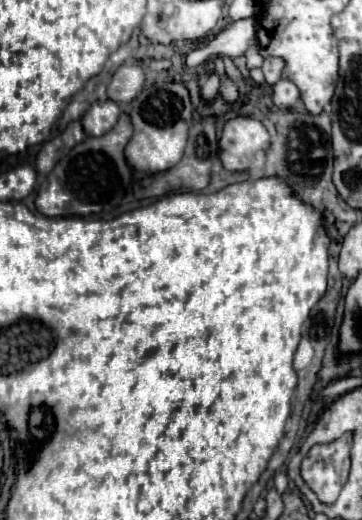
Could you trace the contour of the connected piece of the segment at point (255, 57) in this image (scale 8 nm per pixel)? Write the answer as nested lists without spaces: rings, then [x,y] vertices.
[[[252,40],[250,48],[248,48],[248,52],[246,52],[246,66],[248,66],[248,70],[260,68],[260,66],[262,66],[262,60],[264,60],[264,58],[260,58],[260,54],[258,54],[258,50],[256,50],[256,42]]]

